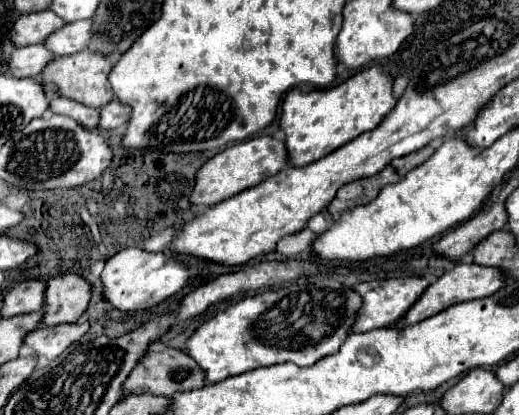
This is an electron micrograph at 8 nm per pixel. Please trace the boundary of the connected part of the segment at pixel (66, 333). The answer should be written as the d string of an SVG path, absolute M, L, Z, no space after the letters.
M89 321L77 323L61 323L55 327L37 327L25 339L25 343L37 353L47 359L59 357L71 343L79 341L89 331Z

